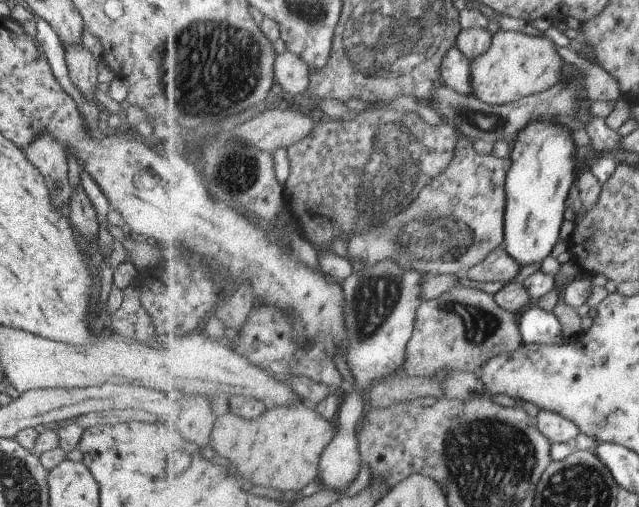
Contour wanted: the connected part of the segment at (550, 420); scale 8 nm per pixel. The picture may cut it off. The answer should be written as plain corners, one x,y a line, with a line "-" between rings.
542,410
537,416
537,426
540,431
552,442
572,443
581,429
572,420
566,419
563,415
550,410

